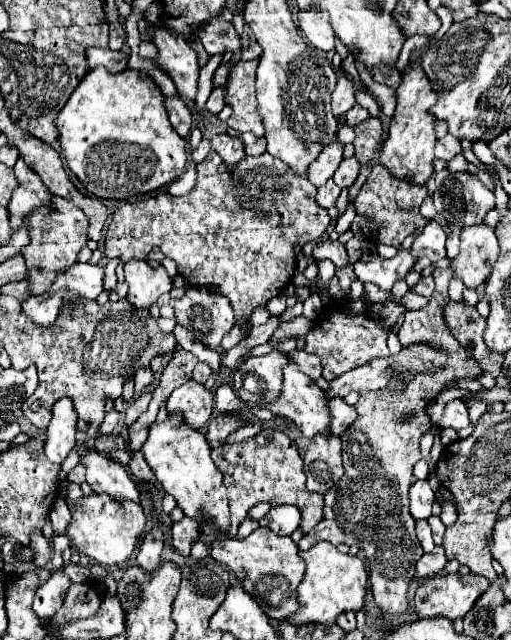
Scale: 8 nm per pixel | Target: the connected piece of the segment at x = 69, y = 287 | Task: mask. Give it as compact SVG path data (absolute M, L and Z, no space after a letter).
M77 262L71 268L65 268L63 272L59 272L59 276L55 278L53 286L47 292L37 294L37 296L29 296L27 300L23 300L21 310L31 322L35 322L39 326L51 326L51 324L55 324L55 320L57 320L57 316L59 316L59 312L63 310L65 304L95 300L103 292L103 276L105 276L105 270L101 266L91 266L91 264Z

